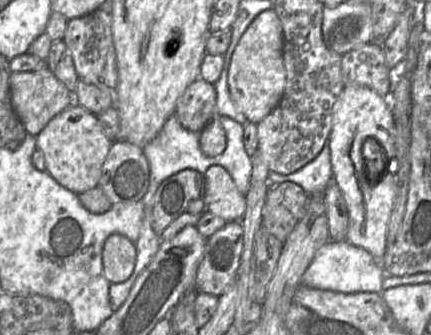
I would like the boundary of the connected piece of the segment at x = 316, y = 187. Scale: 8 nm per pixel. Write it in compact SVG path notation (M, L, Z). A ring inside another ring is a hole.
M328 140L317 156L302 168L290 174L279 174L269 170L268 186L275 186L284 181L294 182L309 195L323 195L328 183L332 180L330 146Z

